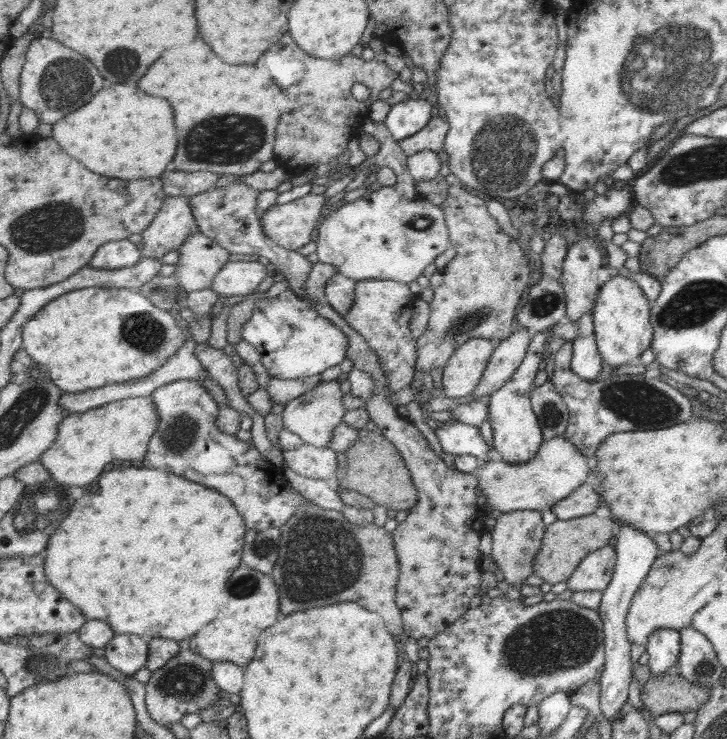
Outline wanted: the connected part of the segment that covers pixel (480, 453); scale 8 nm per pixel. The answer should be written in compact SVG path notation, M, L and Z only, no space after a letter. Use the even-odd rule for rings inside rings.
M451 422L444 428L436 428L436 437L447 455L447 458L460 454L476 456L481 463L490 460L490 446L476 426L464 422Z

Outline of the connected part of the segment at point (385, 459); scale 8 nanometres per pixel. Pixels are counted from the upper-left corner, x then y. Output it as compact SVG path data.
M364 429L360 430L359 438L347 451L347 472L344 478L333 486L355 490L356 493L368 496L374 504L387 507L388 510L407 511L417 504L418 489L412 481L410 471L403 464L400 453L382 434Z

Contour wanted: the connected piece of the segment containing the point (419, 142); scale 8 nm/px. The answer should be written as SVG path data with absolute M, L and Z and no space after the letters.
M432 117L422 130L397 141L403 154L407 157L416 155L424 149L432 149L433 152L443 149L446 134L448 134L448 121L441 117Z

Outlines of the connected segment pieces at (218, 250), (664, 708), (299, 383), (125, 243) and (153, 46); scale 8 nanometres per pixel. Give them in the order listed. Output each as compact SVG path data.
M200 232L186 236L176 251L180 260L175 264L174 278L187 291L210 289L215 275L222 270L231 253Z
M676 672L652 676L642 685L640 699L650 715L696 711L710 698L711 687L702 687L698 683L688 681Z
M322 374L296 380L271 378L268 381L268 395L272 403L286 405L315 388L322 381Z
M129 239L105 242L98 247L89 264L94 269L123 269L136 265L141 251Z
M176 22L176 24L172 24L172 26L162 26L162 28L164 28L164 32L156 32L156 34L160 36L160 44L162 44L166 50L162 50L162 46L156 44L156 36L152 34L152 30L150 30L150 34L144 34L144 36L140 36L138 30L136 30L136 38L134 38L134 40L142 44L142 40L146 38L146 42L148 42L148 48L142 48L142 46L138 48L138 56L142 56L142 58L154 58L154 56L158 56L156 62L150 64L148 70L144 72L144 78L138 78L138 82L136 83L144 92L148 92L148 94L152 94L152 96L166 98L166 100L172 104L172 108L174 108L174 116L176 116L176 134L178 134L178 152L176 152L176 158L172 160L174 168L170 169L183 170L184 172L210 171L242 177L258 171L258 168L265 162L275 160L274 142L276 138L276 127L278 126L282 114L284 93L280 90L280 86L270 78L268 70L266 70L266 68L256 68L256 66L232 66L232 64L226 64L224 60L220 60L220 58L214 54L214 50L204 42L202 36L199 36L199 32L198 36L194 36L192 40L186 38L186 34L184 34L184 28L186 28L184 22Z

